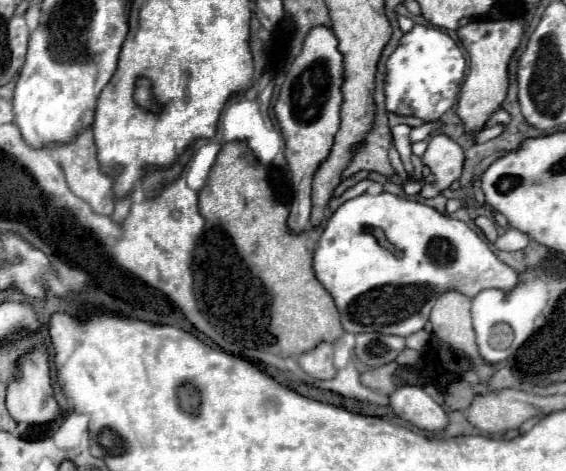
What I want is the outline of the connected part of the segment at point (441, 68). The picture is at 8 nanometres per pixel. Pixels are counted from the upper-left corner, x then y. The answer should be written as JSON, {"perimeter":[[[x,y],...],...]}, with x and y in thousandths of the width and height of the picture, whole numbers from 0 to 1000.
{"perimeter":[[[737,51],[726,68],[712,72],[705,102],[684,127],[684,234],[712,246],[730,242],[751,259],[779,251],[809,208],[822,140],[814,102],[797,76],[765,64],[765,81],[758,85],[758,59]]]}

